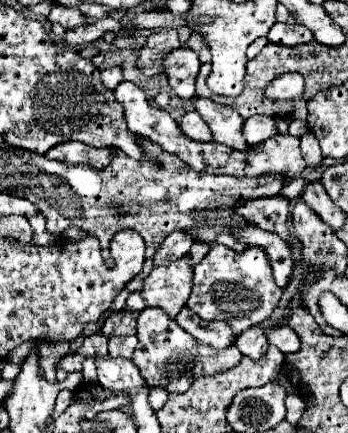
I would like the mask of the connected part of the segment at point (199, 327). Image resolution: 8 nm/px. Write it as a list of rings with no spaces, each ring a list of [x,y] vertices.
[[[187,307],[181,309],[181,313],[175,317],[175,321],[197,341],[207,343],[215,349],[223,349],[235,343],[235,333],[229,329],[229,323],[225,321],[203,321]]]

